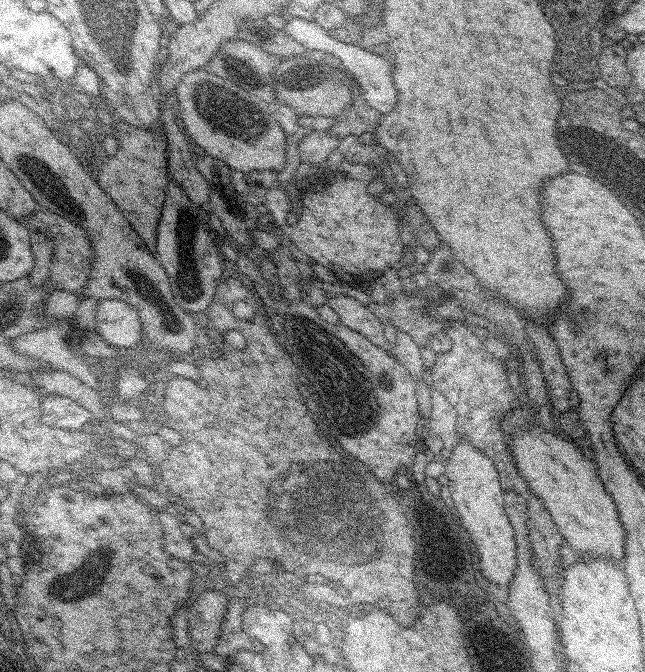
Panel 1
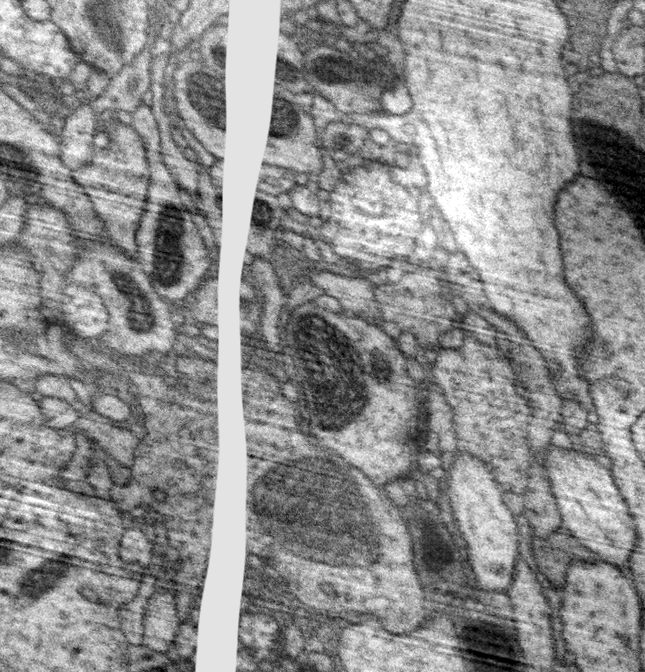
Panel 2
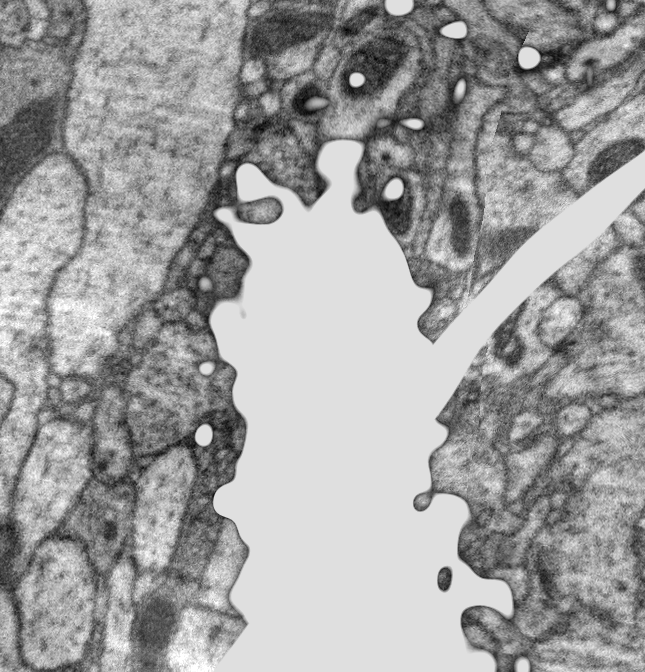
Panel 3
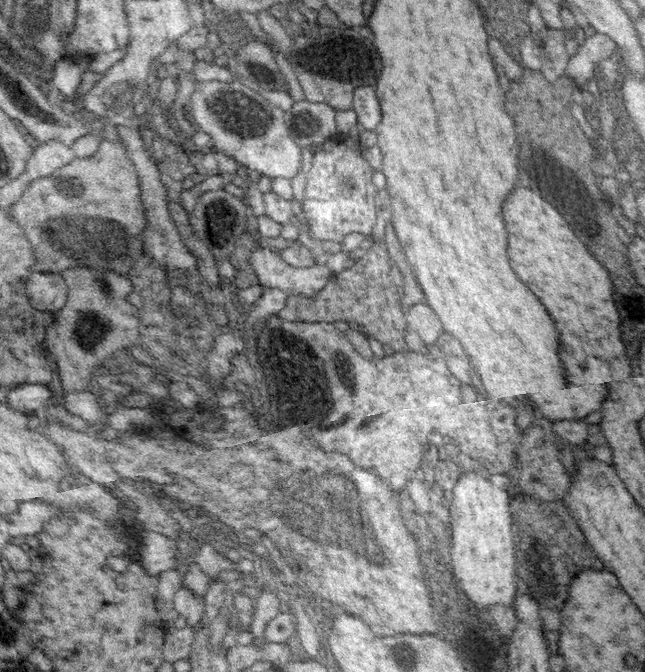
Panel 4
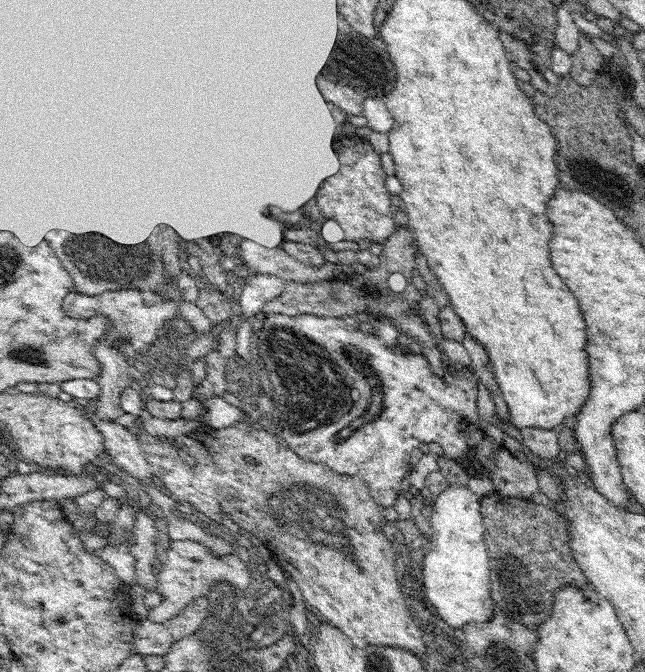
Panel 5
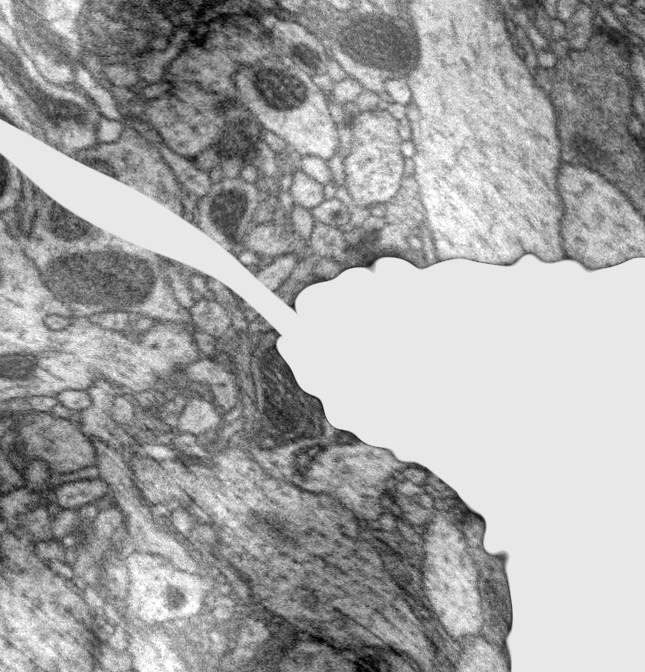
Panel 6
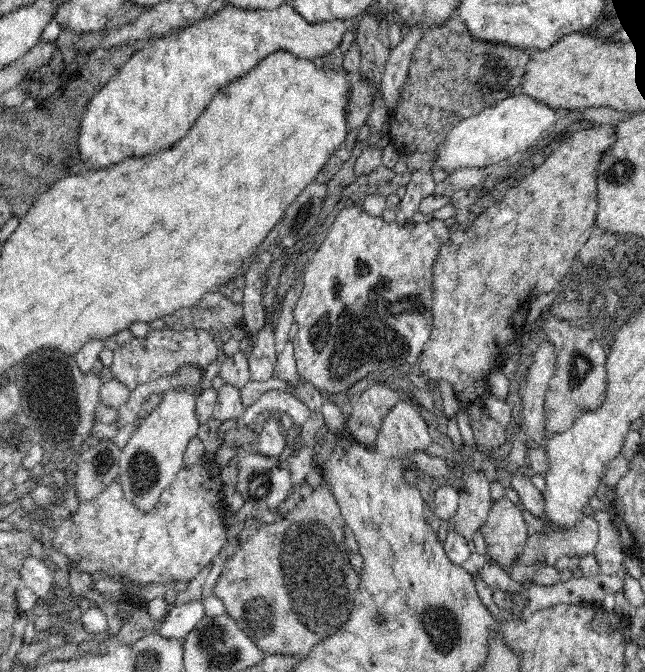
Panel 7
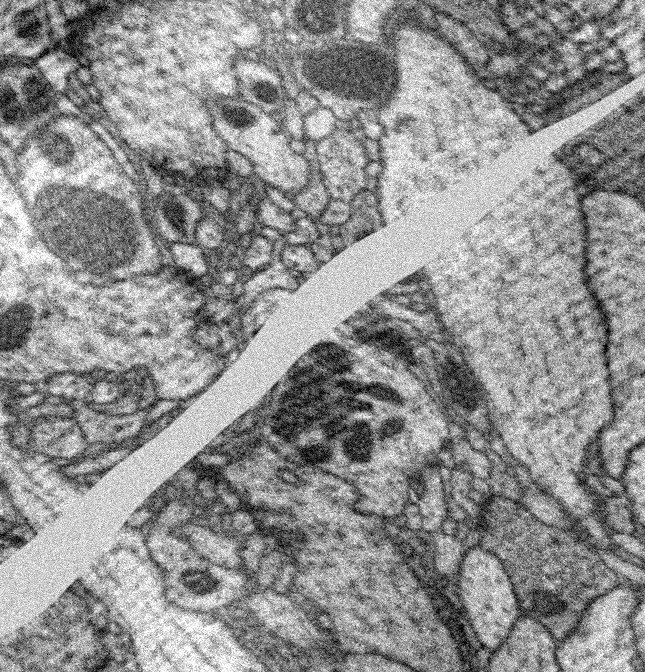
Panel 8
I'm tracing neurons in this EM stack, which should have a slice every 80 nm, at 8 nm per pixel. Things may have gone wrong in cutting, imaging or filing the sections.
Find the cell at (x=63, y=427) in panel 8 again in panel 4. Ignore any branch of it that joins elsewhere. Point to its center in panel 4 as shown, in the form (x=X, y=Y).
(x=105, y=631)

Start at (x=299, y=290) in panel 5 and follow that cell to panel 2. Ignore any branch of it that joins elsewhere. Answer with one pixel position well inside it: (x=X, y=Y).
(x=418, y=302)

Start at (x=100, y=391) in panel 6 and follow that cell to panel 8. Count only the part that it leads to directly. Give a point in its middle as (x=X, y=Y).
(x=100, y=429)

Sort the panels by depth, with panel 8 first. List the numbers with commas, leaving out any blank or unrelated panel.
8, 7, 6, 5, 4, 3, 2, 1

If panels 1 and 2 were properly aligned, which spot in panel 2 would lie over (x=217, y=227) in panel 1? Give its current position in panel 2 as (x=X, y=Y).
(x=209, y=221)

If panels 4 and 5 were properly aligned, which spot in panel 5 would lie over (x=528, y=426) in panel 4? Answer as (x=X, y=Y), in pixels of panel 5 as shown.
(x=508, y=430)

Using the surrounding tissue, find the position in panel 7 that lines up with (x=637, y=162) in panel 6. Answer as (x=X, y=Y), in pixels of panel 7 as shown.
(x=64, y=97)

